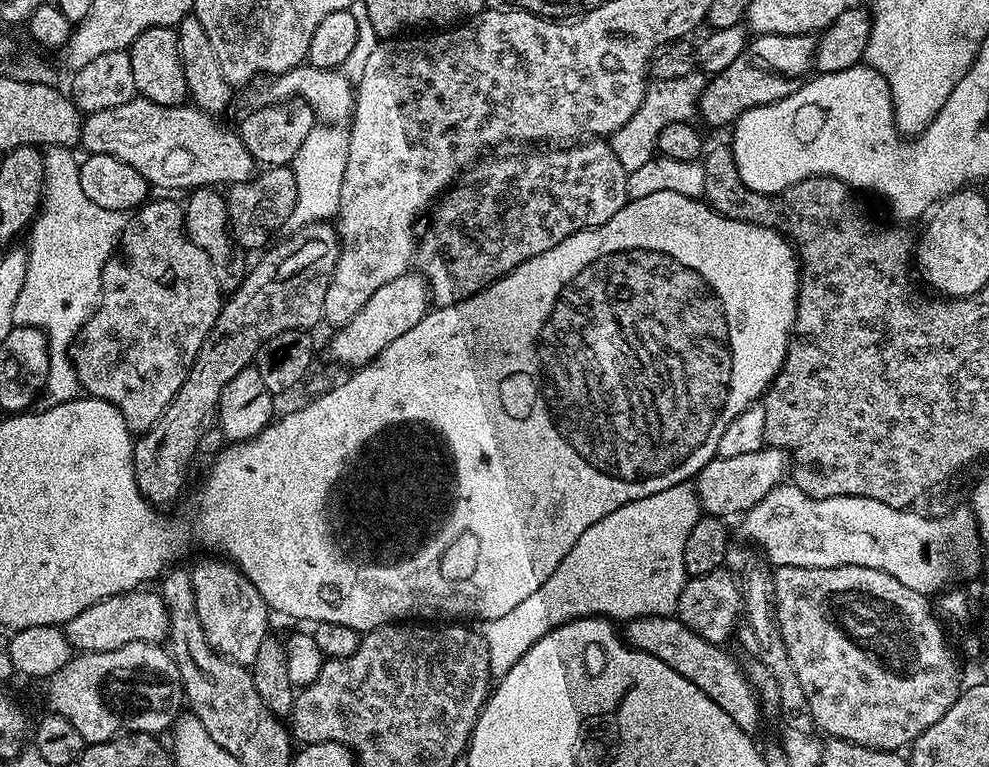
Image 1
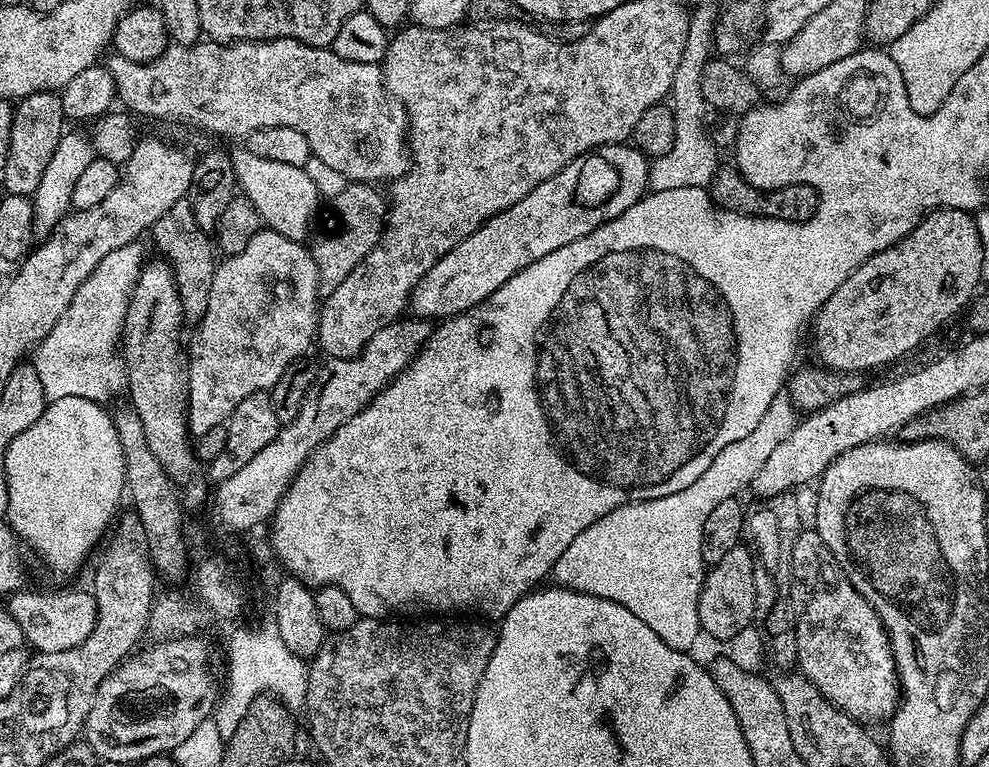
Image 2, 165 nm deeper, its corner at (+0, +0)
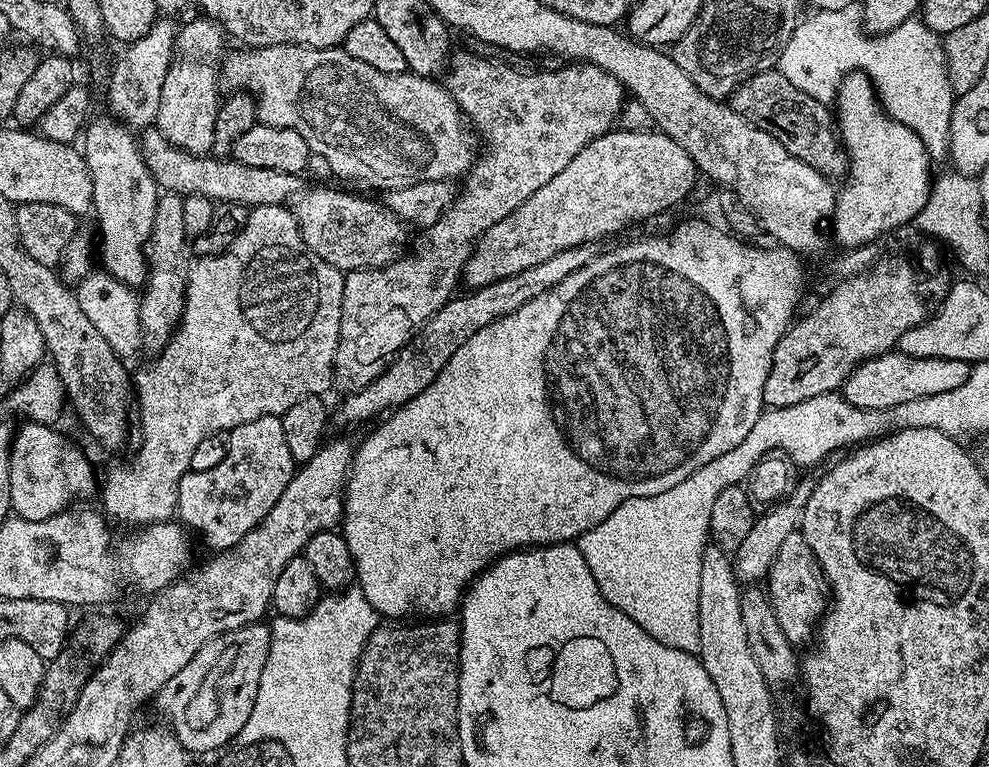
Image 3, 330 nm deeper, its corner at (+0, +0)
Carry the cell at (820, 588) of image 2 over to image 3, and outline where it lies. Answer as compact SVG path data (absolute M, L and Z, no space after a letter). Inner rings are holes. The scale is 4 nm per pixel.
M797 530L789 534L778 549L774 566L770 566L766 577L766 591L772 602L774 614L778 614L778 623L786 638L794 646L807 645L813 639L818 625L830 604L830 585L816 560L810 542L806 542L803 532Z

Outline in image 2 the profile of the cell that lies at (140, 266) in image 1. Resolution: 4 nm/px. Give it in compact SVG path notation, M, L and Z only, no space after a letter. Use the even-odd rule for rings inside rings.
M185 198L174 202L158 222L150 230L150 237L156 243L161 257L172 265L176 276L176 285L180 291L180 301L184 307L184 315L189 321L198 322L206 314L206 302L210 298L210 282L216 273L217 257L212 257L214 244L209 233L198 226L198 218L194 216L191 199Z

